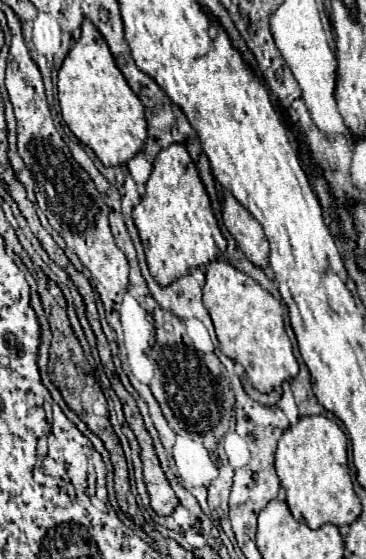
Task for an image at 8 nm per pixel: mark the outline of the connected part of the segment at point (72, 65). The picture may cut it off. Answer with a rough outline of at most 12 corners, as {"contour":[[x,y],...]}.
{"contour":[[88,20],[58,70],[72,134],[104,166],[148,138],[144,106]]}

